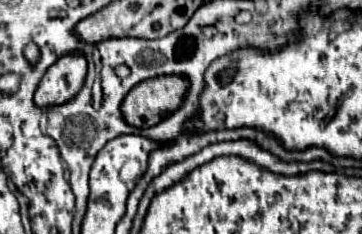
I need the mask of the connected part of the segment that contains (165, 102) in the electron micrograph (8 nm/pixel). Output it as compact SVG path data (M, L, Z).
M157 76L139 82L123 100L123 120L135 128L151 128L161 122L163 110L177 110L189 92L185 76Z

